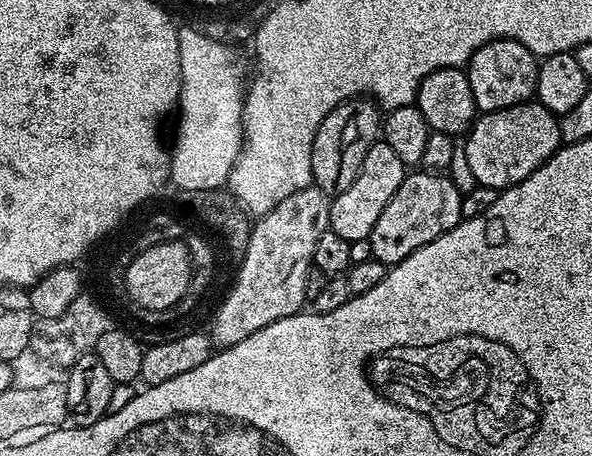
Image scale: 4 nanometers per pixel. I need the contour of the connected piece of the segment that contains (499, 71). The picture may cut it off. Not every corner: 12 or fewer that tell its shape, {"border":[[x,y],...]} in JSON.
{"border":[[518,40],[482,44],[466,67],[477,111],[529,101],[537,55]]}

